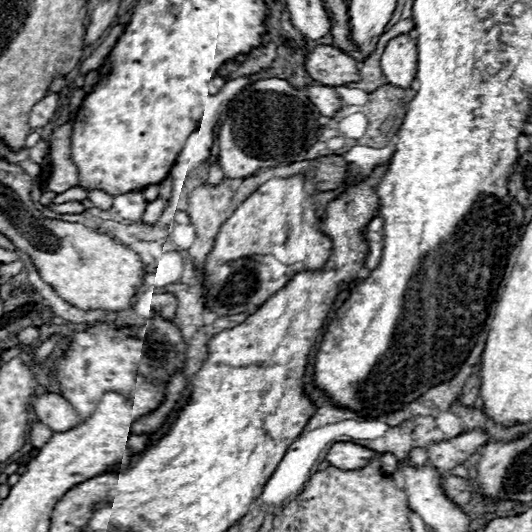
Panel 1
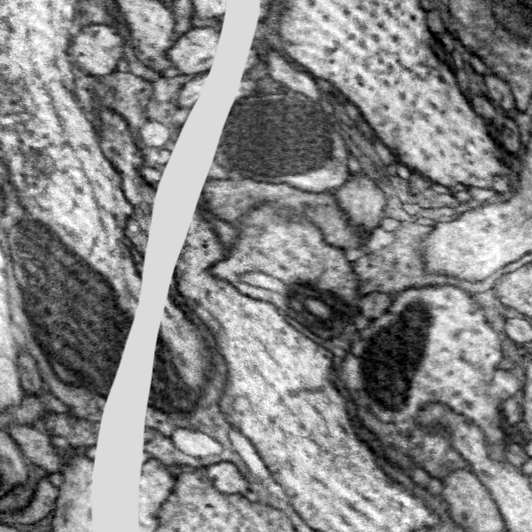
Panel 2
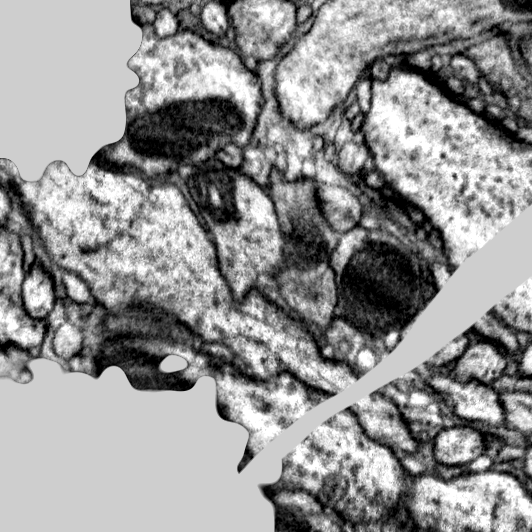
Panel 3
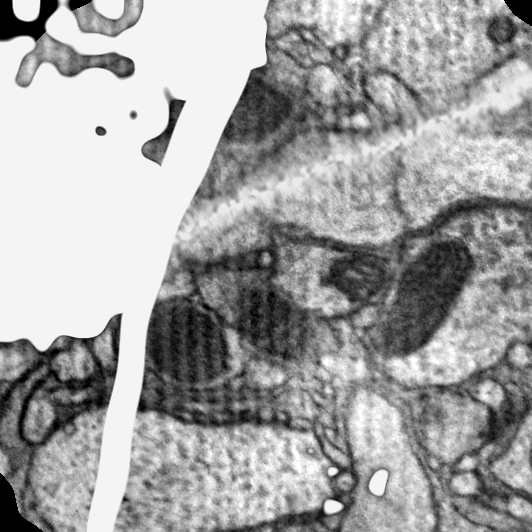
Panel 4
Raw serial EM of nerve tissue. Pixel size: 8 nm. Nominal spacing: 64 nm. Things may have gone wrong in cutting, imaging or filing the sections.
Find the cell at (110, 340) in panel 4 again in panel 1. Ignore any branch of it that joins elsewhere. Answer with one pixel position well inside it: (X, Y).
(324, 98)

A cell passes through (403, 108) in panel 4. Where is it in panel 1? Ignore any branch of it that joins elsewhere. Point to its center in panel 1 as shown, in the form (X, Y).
(343, 455)

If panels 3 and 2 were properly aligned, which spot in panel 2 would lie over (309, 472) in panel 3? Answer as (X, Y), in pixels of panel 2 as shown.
(51, 191)

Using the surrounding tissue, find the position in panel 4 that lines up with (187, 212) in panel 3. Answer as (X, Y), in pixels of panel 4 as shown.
(361, 242)

